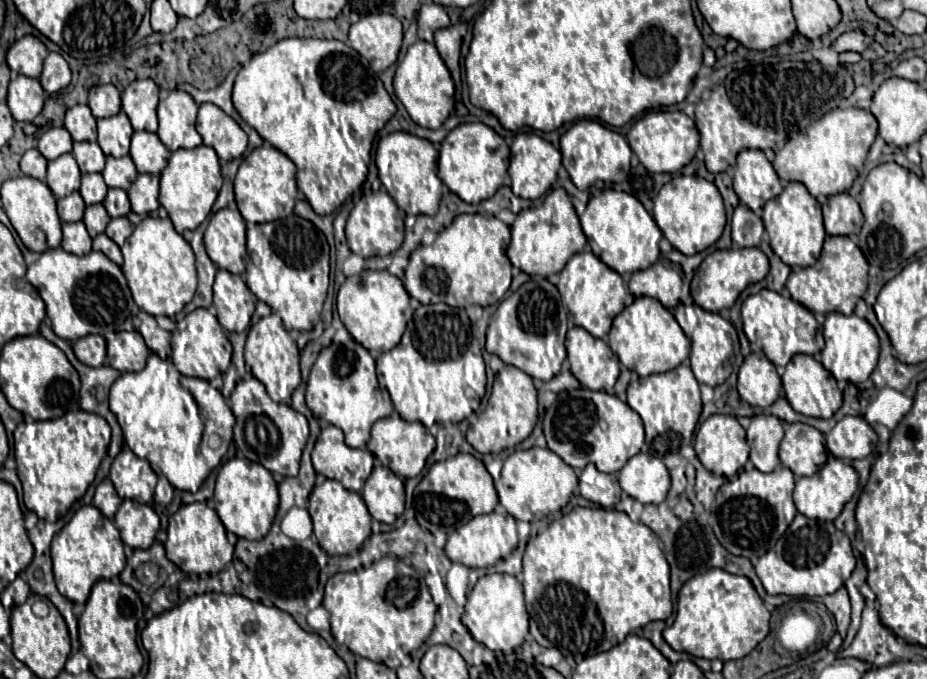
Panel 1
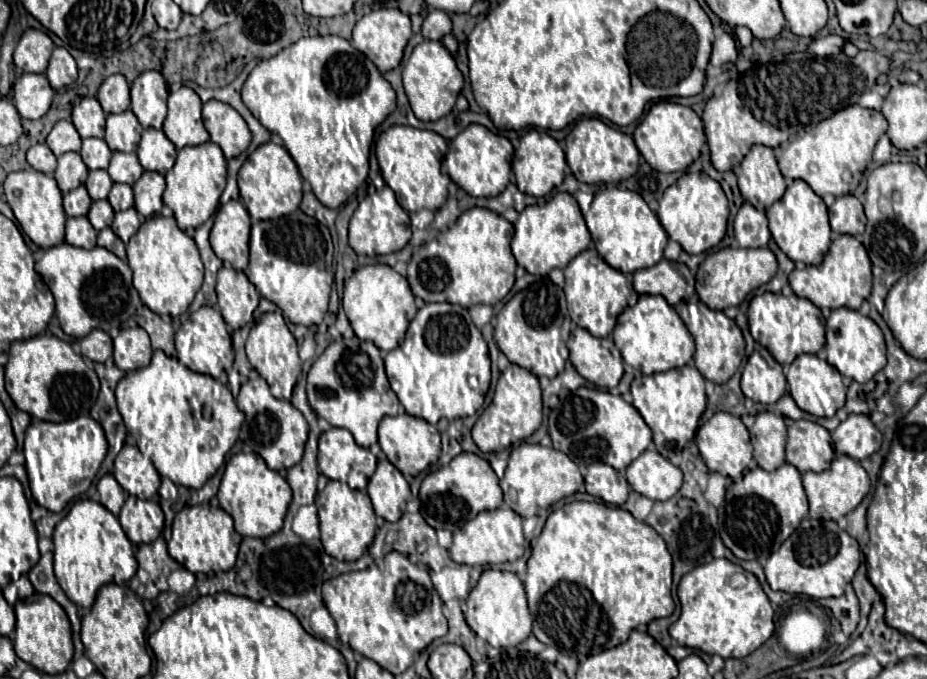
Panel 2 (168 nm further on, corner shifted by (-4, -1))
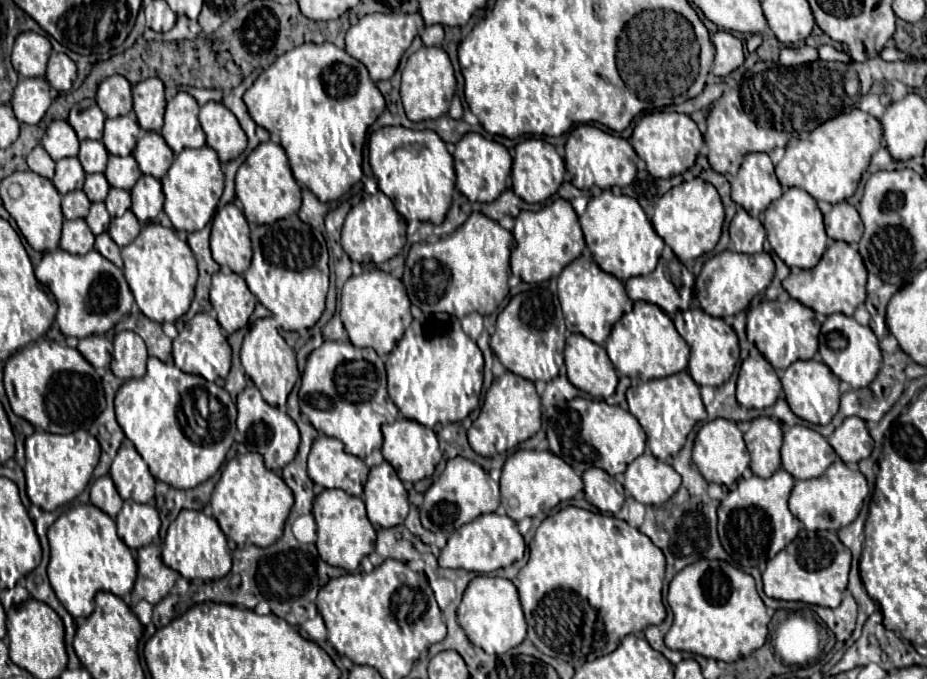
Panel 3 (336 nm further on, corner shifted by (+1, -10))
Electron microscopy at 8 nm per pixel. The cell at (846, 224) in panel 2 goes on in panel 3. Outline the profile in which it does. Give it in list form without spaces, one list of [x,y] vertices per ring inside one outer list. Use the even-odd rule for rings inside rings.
[[[847,201],[833,205],[833,209],[825,215],[825,229],[831,239],[839,239],[845,243],[857,243],[863,235],[863,223],[859,219],[859,213]]]

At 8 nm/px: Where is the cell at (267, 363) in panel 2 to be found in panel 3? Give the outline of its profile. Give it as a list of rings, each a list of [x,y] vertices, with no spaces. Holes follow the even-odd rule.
[[[265,317],[265,319],[257,319],[245,339],[243,339],[243,347],[241,347],[241,363],[245,373],[253,379],[253,383],[257,385],[257,389],[261,391],[263,399],[267,403],[271,403],[273,407],[283,409],[287,403],[287,395],[291,393],[293,385],[295,385],[295,371],[297,369],[297,361],[295,361],[295,353],[293,349],[285,343],[285,339],[279,335],[277,323],[273,317]]]

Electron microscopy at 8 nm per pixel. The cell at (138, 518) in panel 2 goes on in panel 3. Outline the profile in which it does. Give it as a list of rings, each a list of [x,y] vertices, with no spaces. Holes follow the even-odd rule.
[[[127,499],[123,503],[123,509],[115,517],[115,521],[117,521],[119,537],[131,549],[151,545],[153,539],[159,535],[159,527],[161,527],[157,509],[151,505],[135,503],[133,499]]]

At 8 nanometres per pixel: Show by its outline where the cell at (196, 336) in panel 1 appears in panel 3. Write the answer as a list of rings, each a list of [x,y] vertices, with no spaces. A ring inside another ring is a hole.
[[[197,313],[185,325],[185,329],[173,339],[173,359],[175,359],[175,365],[185,373],[201,375],[207,381],[215,381],[217,378],[225,379],[231,368],[231,347],[217,319],[208,313]]]

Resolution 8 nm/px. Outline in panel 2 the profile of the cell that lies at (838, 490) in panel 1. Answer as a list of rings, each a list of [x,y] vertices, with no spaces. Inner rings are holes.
[[[844,454],[836,456],[830,468],[826,468],[824,472],[818,472],[818,474],[806,472],[802,476],[802,482],[804,482],[804,490],[808,496],[808,504],[810,504],[810,518],[816,518],[816,520],[838,520],[846,516],[862,502],[862,498],[870,490],[870,478],[866,470],[860,466],[860,462]]]

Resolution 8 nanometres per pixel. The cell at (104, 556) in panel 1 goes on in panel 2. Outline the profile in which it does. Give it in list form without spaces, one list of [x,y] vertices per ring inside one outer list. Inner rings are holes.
[[[80,500],[76,502],[68,516],[64,516],[58,526],[54,528],[54,572],[56,572],[56,578],[58,578],[58,584],[62,586],[64,594],[76,602],[78,606],[86,606],[90,608],[94,598],[96,598],[96,592],[100,586],[104,584],[126,584],[134,574],[136,574],[136,558],[134,558],[134,552],[132,552],[132,544],[128,542],[118,518],[106,510],[100,502],[92,502],[92,500]]]

